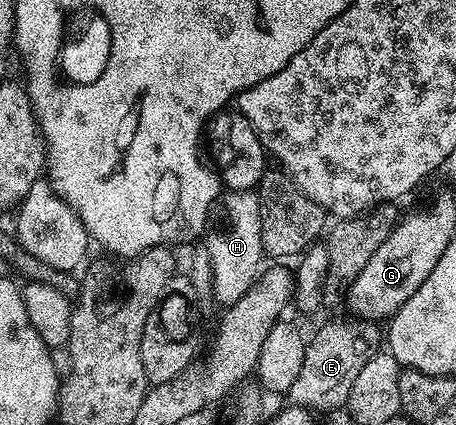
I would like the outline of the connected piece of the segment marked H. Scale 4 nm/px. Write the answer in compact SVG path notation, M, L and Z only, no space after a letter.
M255 190L228 191L223 196L223 203L224 224L217 231L207 232L206 250L212 266L212 299L231 305L237 303L260 278L260 262L265 262L266 256L262 245L259 194Z

